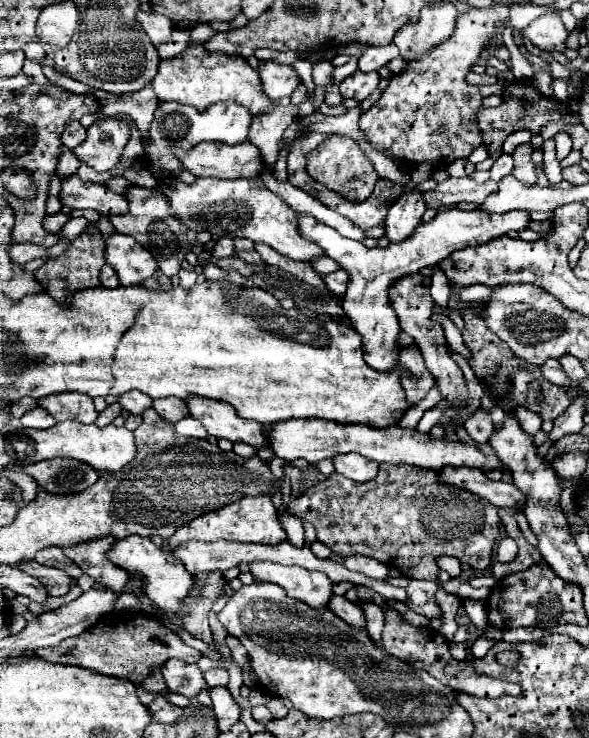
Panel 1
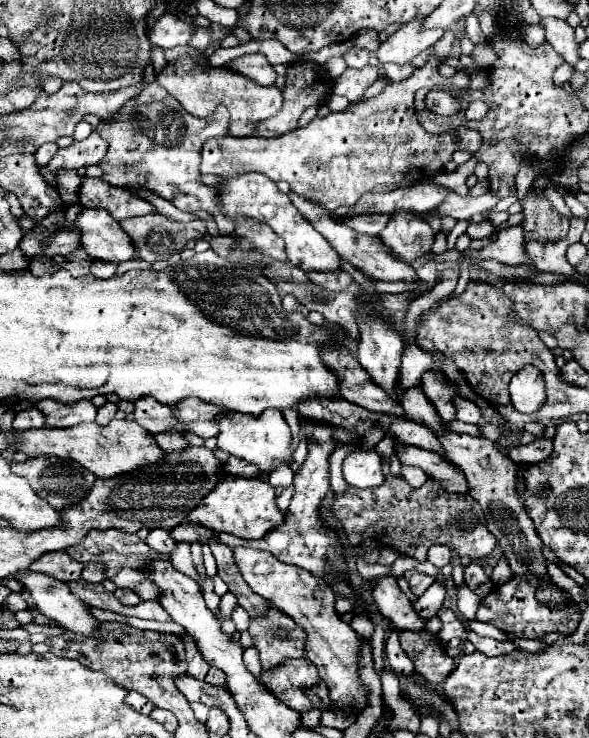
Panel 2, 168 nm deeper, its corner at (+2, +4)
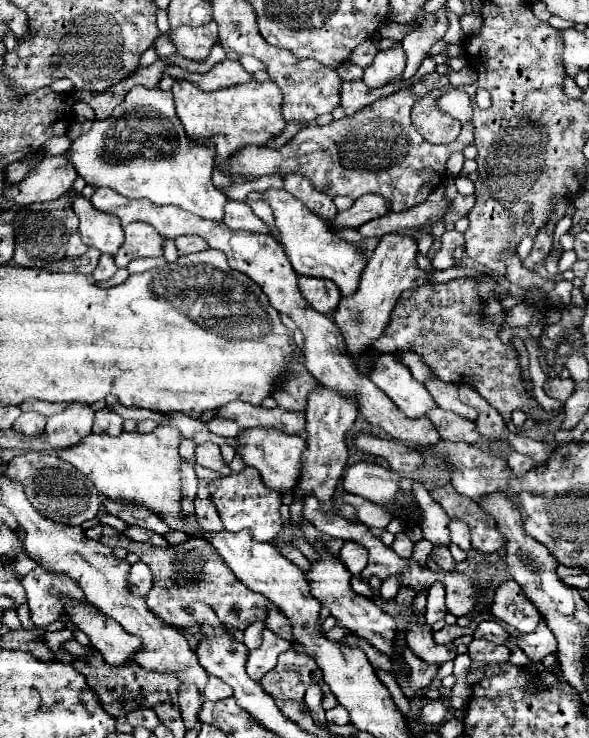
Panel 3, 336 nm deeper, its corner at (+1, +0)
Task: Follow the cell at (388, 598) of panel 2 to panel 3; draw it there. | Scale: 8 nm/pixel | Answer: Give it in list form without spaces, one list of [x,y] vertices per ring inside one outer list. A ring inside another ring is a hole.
[[[410,622],[404,630],[406,644],[428,664],[442,666],[448,660],[456,658],[456,646],[454,644],[436,644],[432,638],[432,628],[422,622]]]

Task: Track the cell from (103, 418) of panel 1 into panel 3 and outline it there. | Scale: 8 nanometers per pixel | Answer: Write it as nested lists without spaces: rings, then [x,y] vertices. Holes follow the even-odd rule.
[[[102,408],[96,412],[96,420],[94,420],[94,428],[96,434],[110,434],[116,436],[122,432],[122,416],[116,414],[110,408]]]

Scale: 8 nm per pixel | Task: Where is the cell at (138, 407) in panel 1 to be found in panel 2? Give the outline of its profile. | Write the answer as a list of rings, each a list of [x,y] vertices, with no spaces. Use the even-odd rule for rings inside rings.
[[[141,398],[135,402],[135,422],[141,424],[145,430],[149,430],[151,434],[161,434],[161,432],[177,432],[181,436],[185,436],[189,430],[185,430],[185,426],[181,422],[177,422],[177,418],[173,418],[173,408],[171,406],[163,406],[153,398]]]

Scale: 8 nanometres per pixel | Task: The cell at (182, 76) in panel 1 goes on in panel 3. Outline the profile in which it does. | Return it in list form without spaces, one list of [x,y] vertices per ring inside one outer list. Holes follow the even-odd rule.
[[[176,80],[172,86],[176,114],[184,124],[188,136],[200,144],[216,148],[216,166],[228,168],[228,158],[242,146],[266,146],[282,134],[286,122],[282,118],[282,94],[274,82],[248,82],[222,88],[216,92],[202,92],[188,80]]]

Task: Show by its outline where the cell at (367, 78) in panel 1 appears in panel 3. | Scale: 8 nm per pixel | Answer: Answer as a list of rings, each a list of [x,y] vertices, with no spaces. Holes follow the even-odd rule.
[[[362,80],[342,82],[342,88],[340,88],[340,106],[346,110],[348,116],[352,116],[360,108],[364,108],[364,106],[376,102],[378,98],[388,96],[388,94],[392,94],[396,90],[398,90],[396,84],[386,84],[386,86],[380,86],[380,88],[368,88]]]

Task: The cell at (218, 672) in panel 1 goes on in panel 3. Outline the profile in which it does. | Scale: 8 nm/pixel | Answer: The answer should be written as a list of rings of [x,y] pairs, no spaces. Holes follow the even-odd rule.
[[[210,676],[206,682],[206,688],[204,688],[204,698],[218,702],[218,700],[224,700],[228,696],[232,696],[232,688],[226,682],[222,682],[220,678]]]

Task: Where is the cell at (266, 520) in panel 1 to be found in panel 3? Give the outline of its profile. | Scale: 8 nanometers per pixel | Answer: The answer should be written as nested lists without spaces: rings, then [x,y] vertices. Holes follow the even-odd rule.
[[[246,468],[244,472],[224,476],[216,480],[210,488],[210,500],[214,502],[220,520],[224,522],[224,528],[228,532],[240,532],[240,530],[250,530],[258,542],[272,542],[280,530],[282,530],[282,516],[280,516],[280,504],[282,504],[282,494],[268,490],[268,486],[262,484],[262,478],[258,470]]]

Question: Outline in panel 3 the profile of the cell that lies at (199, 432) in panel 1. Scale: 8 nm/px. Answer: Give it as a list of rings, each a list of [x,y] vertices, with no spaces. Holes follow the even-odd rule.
[[[214,418],[208,422],[208,428],[218,434],[218,436],[224,436],[224,438],[236,438],[236,434],[240,434],[242,428],[236,426],[236,422],[226,422],[226,420],[220,420],[220,418]]]

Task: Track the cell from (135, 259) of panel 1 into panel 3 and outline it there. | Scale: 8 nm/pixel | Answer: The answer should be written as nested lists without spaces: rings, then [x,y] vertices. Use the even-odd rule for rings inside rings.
[[[76,196],[72,200],[72,210],[80,220],[78,232],[82,236],[82,242],[88,248],[100,250],[102,254],[116,256],[124,244],[124,230],[120,226],[120,220],[114,214],[96,210],[84,196]]]

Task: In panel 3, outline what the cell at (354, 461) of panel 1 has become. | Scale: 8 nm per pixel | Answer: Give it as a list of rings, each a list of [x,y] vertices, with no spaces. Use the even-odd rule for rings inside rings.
[[[356,462],[346,470],[342,486],[350,494],[388,508],[388,502],[396,502],[398,498],[398,480],[396,472],[384,470],[376,462]]]

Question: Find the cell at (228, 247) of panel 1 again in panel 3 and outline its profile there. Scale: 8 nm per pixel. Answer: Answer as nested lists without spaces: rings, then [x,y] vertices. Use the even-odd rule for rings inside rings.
[[[134,86],[112,118],[96,120],[92,128],[76,138],[68,150],[70,162],[86,184],[112,188],[126,198],[148,198],[154,204],[178,206],[200,218],[222,222],[228,198],[214,188],[210,176],[216,152],[188,138],[176,116],[172,92]]]

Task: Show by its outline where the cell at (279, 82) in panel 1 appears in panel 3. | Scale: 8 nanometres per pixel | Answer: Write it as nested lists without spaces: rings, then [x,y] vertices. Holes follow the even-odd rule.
[[[222,60],[210,72],[201,74],[188,72],[188,70],[179,66],[168,66],[165,74],[196,82],[200,86],[200,90],[204,90],[204,92],[212,92],[212,90],[218,90],[218,88],[228,88],[228,86],[244,84],[244,82],[252,80],[252,74],[246,72],[240,62],[232,62],[232,60]]]

